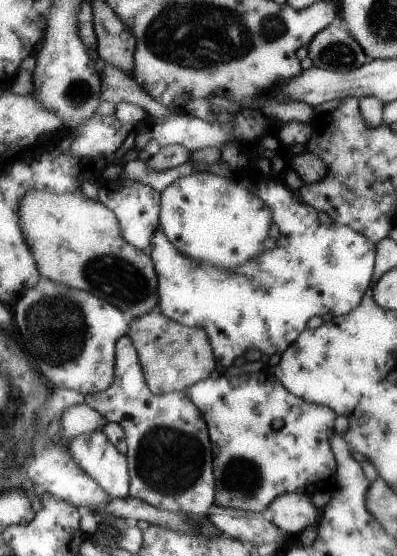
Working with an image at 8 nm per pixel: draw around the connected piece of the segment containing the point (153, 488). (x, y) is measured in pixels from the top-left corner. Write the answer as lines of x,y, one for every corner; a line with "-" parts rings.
130,334
120,339
117,357
114,385
106,391
87,395
86,403
107,416
110,422
118,422
126,429
132,474
130,496
171,512
206,515
218,496
216,457
207,417
185,390
166,394
152,391
140,352

